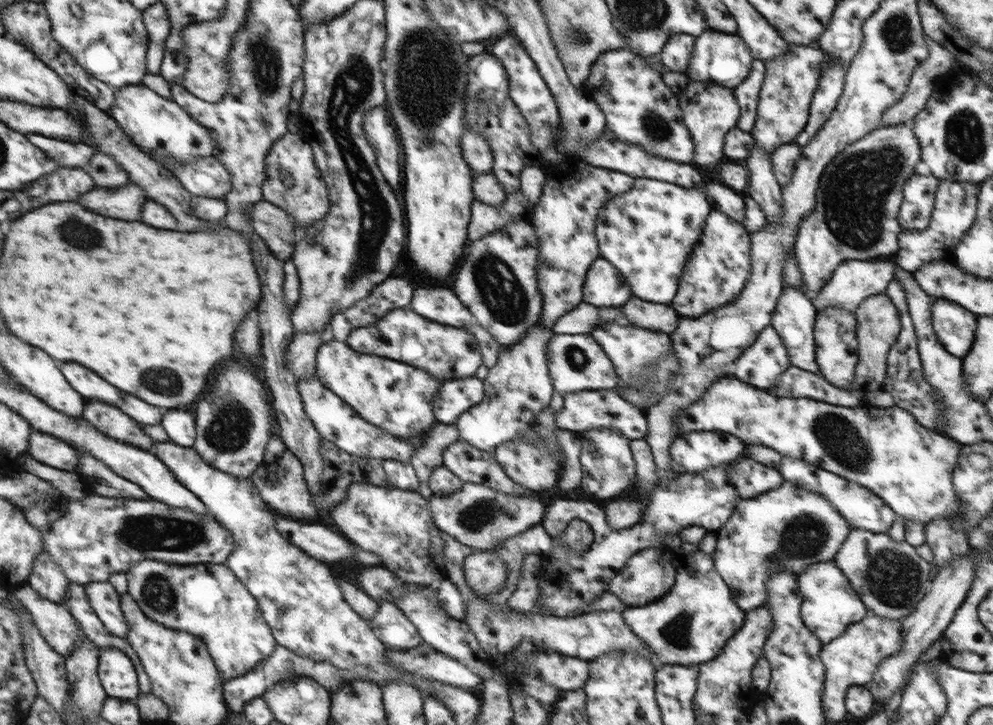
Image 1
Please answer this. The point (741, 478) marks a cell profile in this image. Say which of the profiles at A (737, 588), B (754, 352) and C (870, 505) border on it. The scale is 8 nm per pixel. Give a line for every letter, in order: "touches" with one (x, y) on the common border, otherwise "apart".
A: touches (761, 493)
B: apart
C: touches (779, 474)

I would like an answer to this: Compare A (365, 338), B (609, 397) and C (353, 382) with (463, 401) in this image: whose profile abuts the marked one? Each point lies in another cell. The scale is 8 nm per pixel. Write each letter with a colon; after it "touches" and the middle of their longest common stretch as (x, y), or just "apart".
A: touches (452, 379)
B: apart
C: touches (433, 401)

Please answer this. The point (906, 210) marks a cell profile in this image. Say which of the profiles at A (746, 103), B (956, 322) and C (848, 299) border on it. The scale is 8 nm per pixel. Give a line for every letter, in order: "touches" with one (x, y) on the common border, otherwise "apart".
A: apart
B: apart
C: apart

